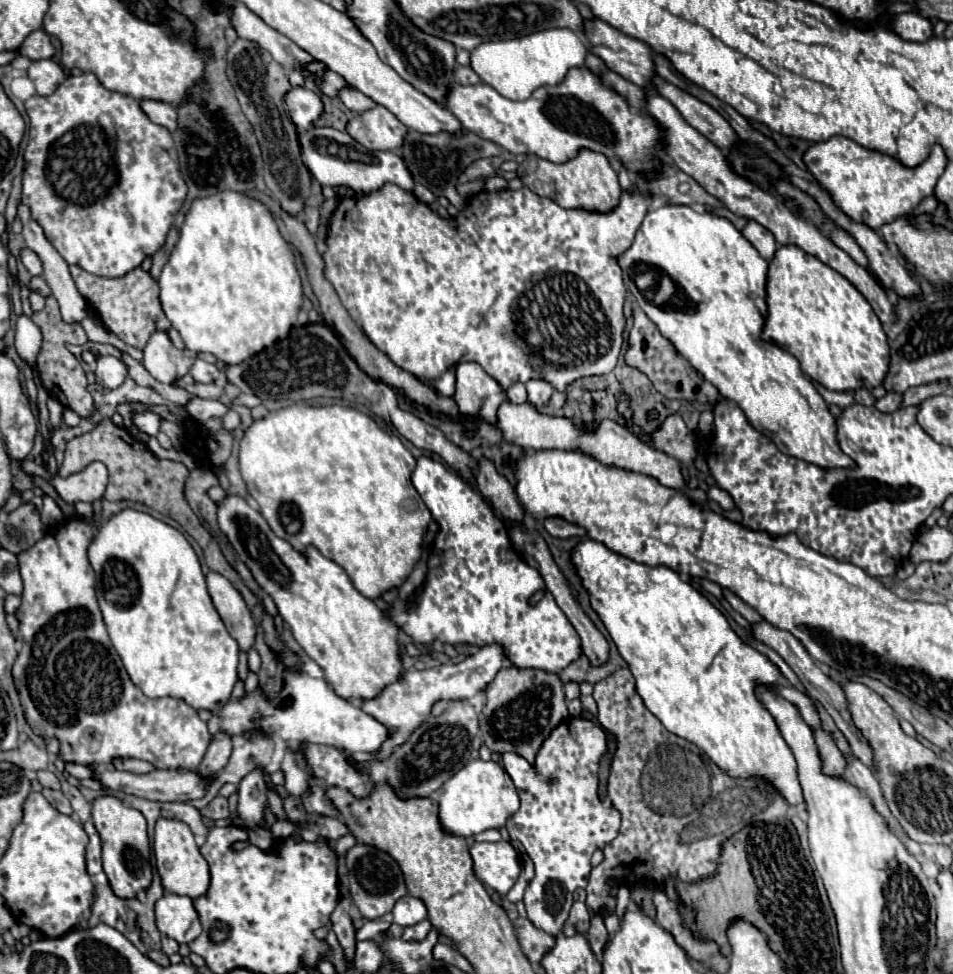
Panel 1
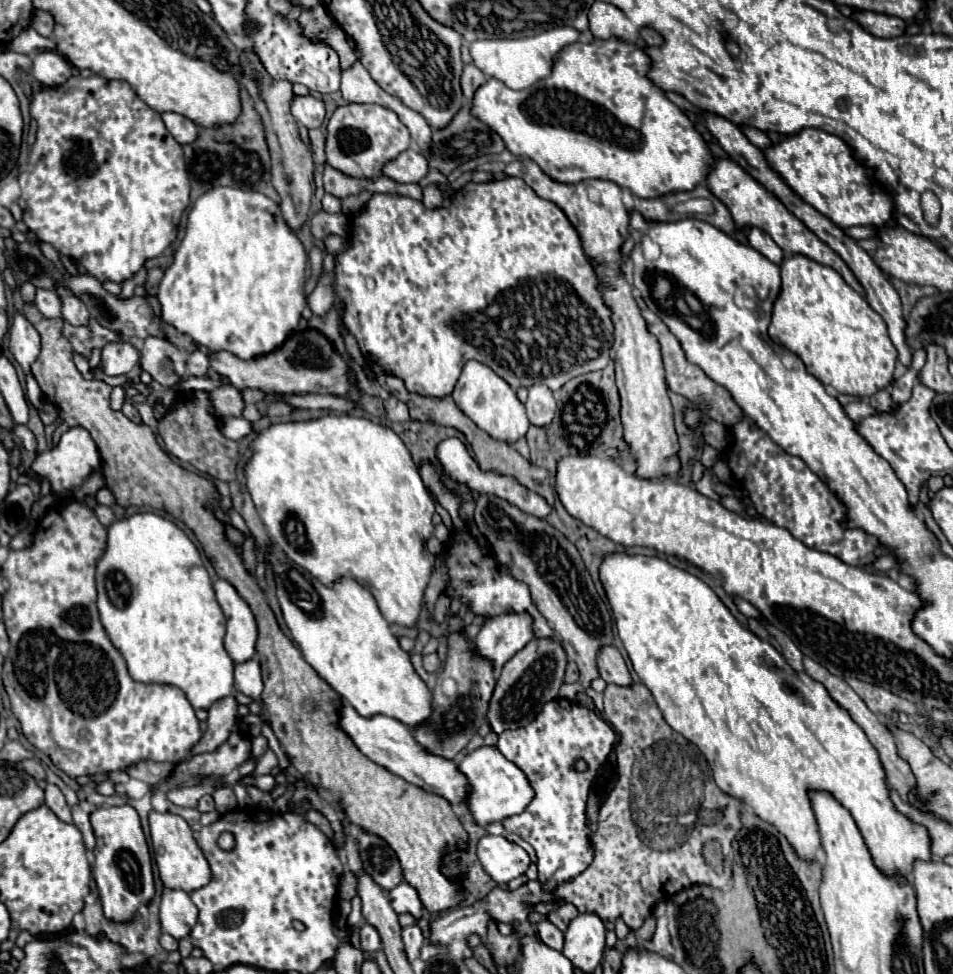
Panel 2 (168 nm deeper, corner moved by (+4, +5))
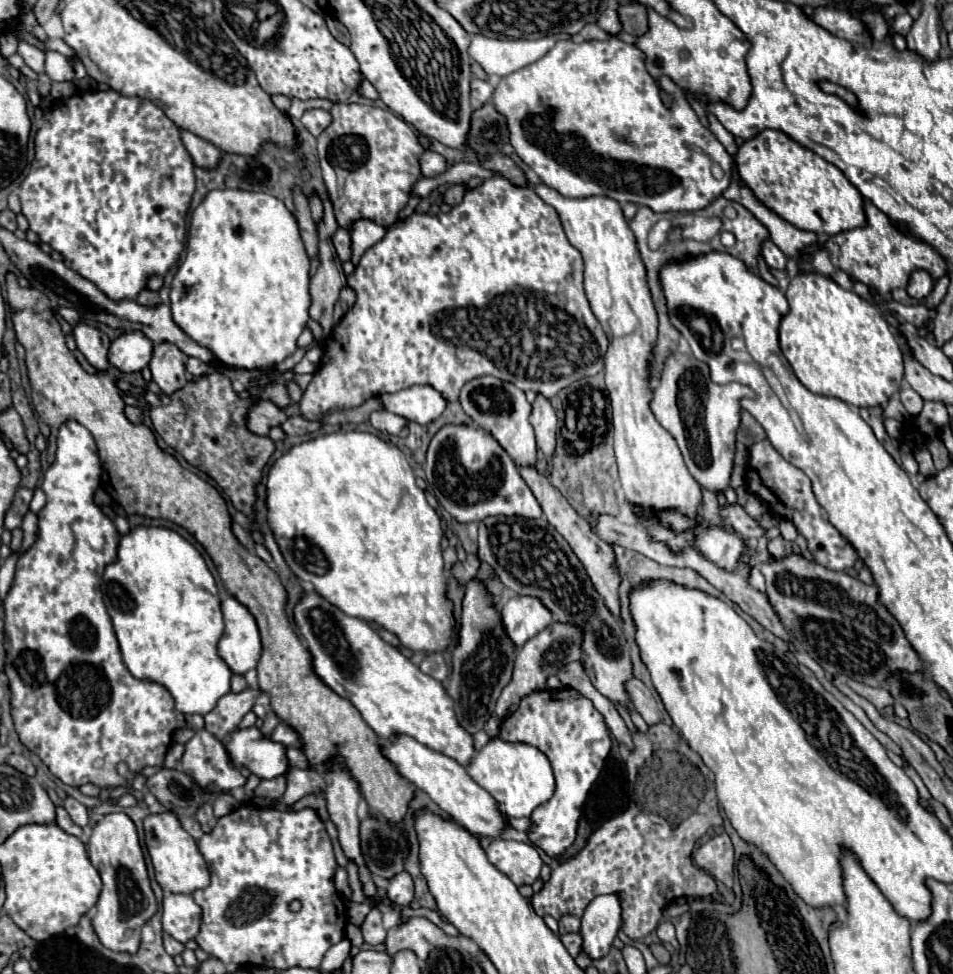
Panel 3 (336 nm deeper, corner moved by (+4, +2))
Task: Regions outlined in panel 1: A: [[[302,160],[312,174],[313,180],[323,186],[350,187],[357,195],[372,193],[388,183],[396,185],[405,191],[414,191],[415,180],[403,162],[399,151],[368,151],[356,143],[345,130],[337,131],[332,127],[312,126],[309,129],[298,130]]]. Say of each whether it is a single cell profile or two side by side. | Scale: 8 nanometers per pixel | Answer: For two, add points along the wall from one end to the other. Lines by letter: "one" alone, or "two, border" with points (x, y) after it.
A: one

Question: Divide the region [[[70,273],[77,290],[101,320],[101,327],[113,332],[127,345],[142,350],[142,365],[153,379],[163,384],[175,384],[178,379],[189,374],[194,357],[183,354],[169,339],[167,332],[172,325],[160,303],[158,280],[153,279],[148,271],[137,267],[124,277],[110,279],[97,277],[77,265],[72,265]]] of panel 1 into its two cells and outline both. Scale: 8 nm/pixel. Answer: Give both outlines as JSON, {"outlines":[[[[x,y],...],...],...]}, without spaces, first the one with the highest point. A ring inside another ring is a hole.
{"outlines":[[[[72,265],[70,273],[77,290],[87,300],[88,306],[94,310],[97,318],[101,320],[101,327],[113,332],[127,345],[143,350],[151,334],[156,331],[168,332],[172,328],[160,303],[158,280],[153,279],[148,271],[137,267],[124,277],[110,279],[97,277],[77,265]]],[[[156,331],[143,348],[142,365],[153,379],[163,384],[175,384],[189,374],[193,356],[183,354],[169,339],[167,332]]]]}

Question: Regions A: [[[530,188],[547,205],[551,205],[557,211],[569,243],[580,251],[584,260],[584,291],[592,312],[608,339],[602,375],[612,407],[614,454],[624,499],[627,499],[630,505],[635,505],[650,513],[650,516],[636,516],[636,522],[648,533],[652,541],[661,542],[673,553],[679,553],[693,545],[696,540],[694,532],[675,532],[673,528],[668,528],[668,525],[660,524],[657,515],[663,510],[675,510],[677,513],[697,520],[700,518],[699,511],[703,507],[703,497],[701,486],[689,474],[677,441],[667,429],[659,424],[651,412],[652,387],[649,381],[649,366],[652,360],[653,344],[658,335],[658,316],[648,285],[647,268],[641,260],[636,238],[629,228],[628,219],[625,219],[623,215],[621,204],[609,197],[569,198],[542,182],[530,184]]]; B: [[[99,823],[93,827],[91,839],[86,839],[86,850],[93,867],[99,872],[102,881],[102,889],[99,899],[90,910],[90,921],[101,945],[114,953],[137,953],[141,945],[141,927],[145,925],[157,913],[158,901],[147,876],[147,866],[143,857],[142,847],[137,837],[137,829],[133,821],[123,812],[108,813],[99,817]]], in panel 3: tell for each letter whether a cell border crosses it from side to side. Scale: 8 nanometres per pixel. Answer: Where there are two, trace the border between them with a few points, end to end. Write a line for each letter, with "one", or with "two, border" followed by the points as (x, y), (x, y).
A: one
B: one

